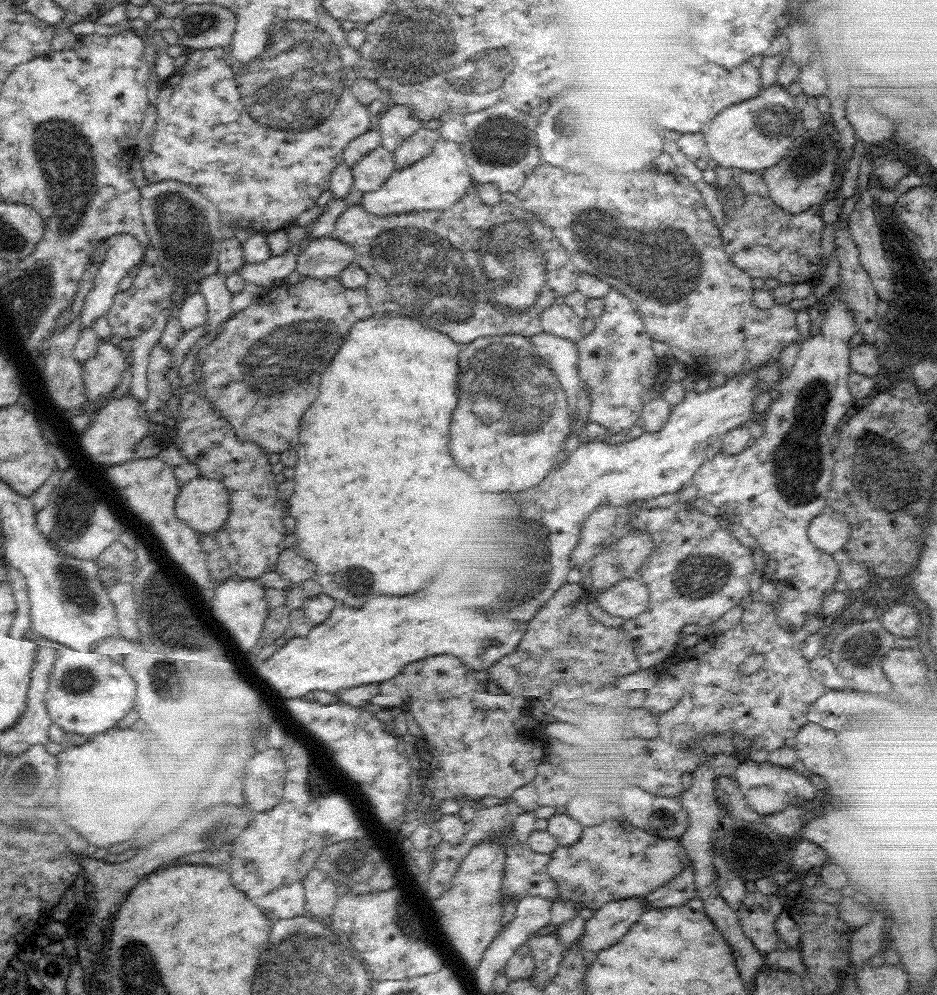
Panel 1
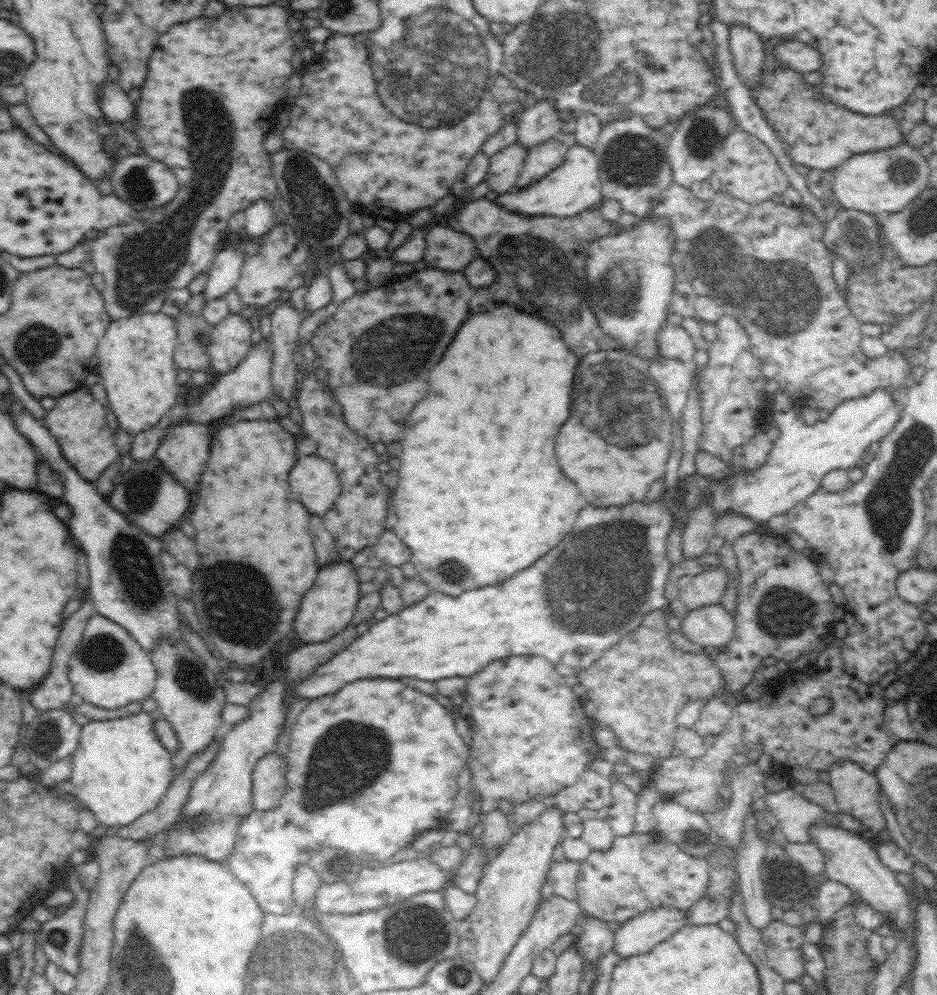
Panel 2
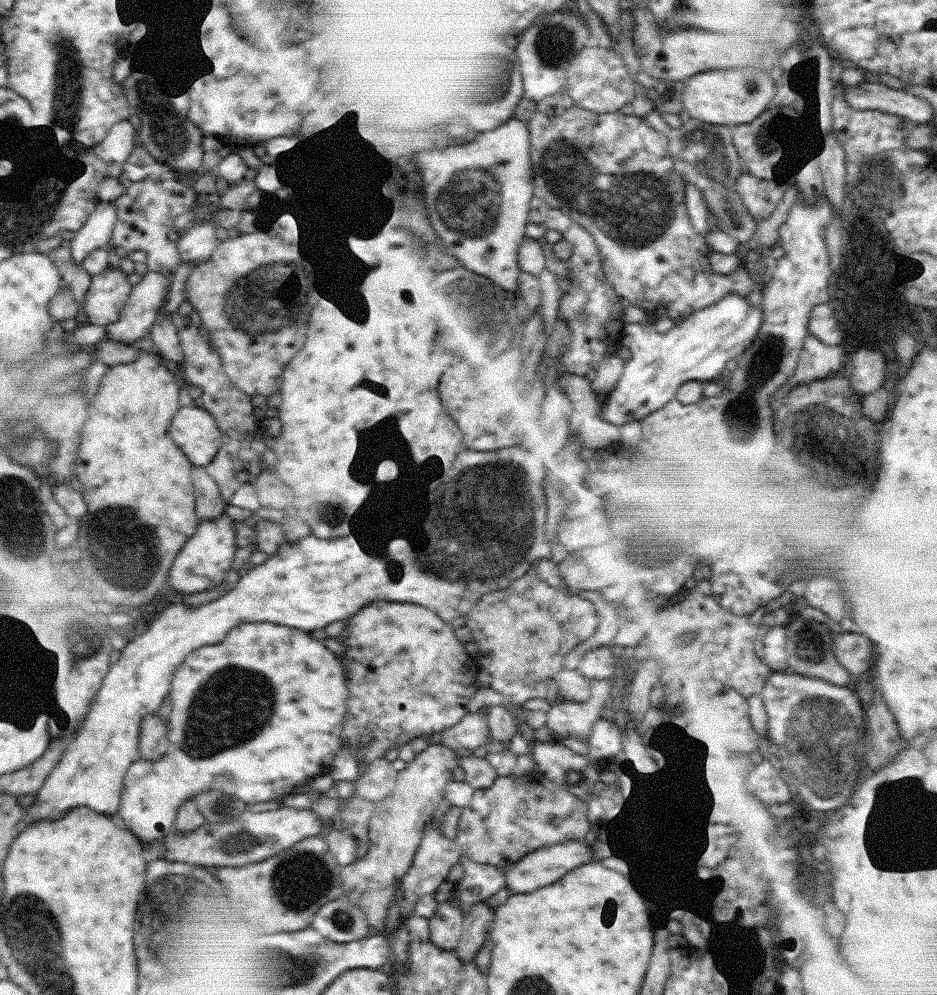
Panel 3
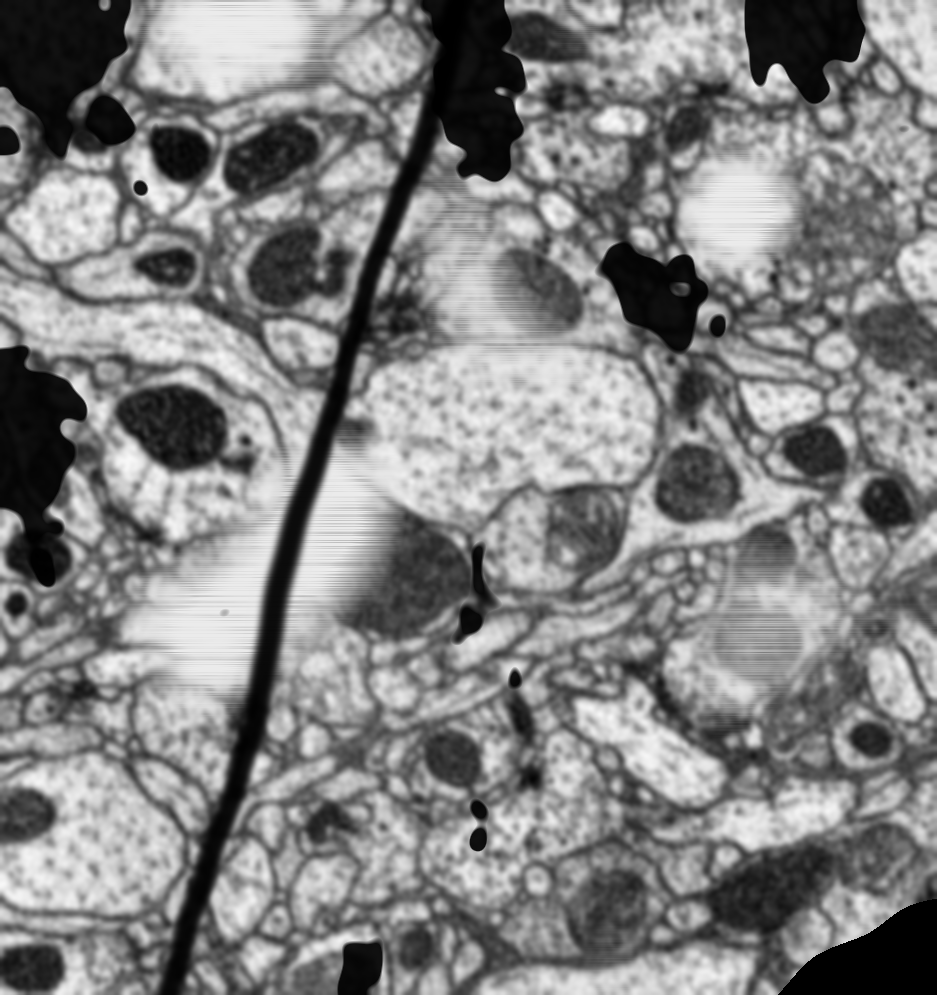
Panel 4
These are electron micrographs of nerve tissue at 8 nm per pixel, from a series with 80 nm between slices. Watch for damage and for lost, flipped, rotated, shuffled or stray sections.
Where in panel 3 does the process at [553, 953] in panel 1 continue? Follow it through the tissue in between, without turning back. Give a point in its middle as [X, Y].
[447, 927]

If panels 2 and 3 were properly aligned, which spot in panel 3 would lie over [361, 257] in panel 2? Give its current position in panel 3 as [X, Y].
[218, 187]

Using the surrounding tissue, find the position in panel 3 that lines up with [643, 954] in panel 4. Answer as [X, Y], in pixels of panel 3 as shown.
[882, 434]

